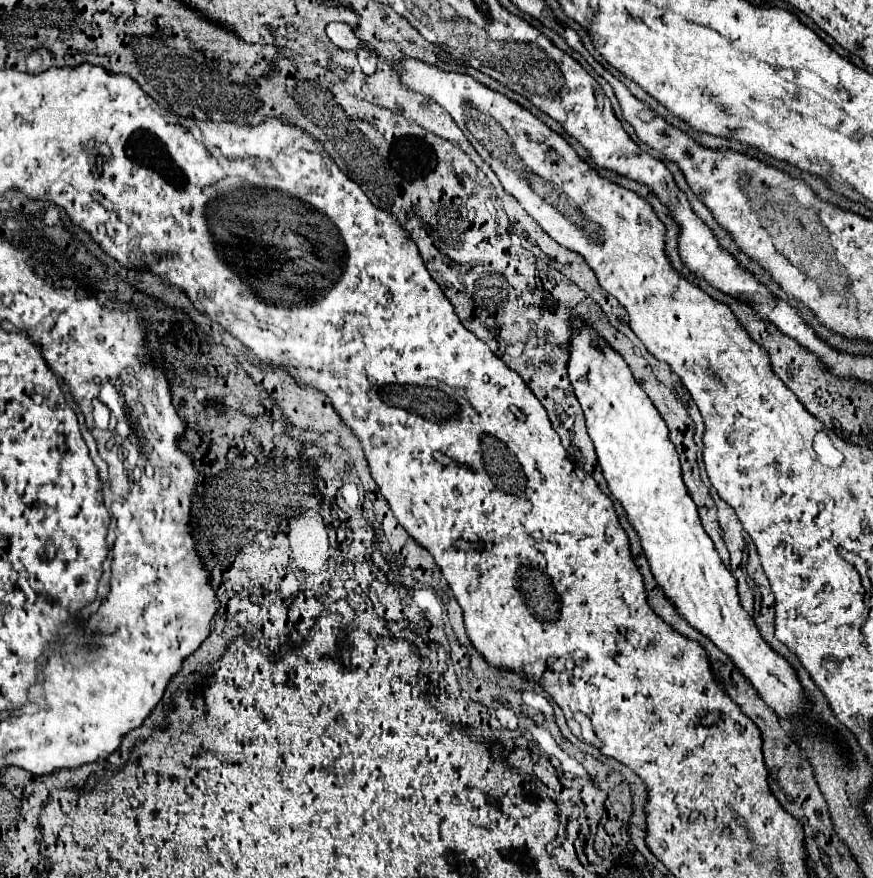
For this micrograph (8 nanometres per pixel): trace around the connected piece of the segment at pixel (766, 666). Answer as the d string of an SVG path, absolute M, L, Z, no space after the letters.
M572 315L572 341L570 341L570 359L568 359L568 379L572 383L574 395L584 411L586 417L586 431L596 447L598 465L602 469L602 475L608 483L610 493L620 501L624 507L630 525L640 535L640 543L644 549L644 555L650 563L652 575L664 595L672 601L672 605L678 609L678 613L702 635L706 635L722 653L726 653L734 667L746 677L746 681L756 689L756 693L762 697L762 701L776 713L776 717L784 723L784 727L790 731L792 739L798 737L818 737L828 735L834 737L834 743L838 749L842 749L842 759L848 761L848 745L838 737L838 731L828 729L822 721L812 717L812 703L808 701L808 695L794 671L794 667L778 655L760 635L760 629L756 629L756 621L750 617L750 613L744 611L738 597L736 579L732 573L724 567L718 551L714 549L712 539L704 533L698 511L694 501L688 495L688 489L680 475L680 459L674 449L674 443L668 437L668 427L664 419L660 417L658 409L652 405L646 391L634 381L632 371L628 369L624 357L616 353L594 329L582 323L578 315Z

